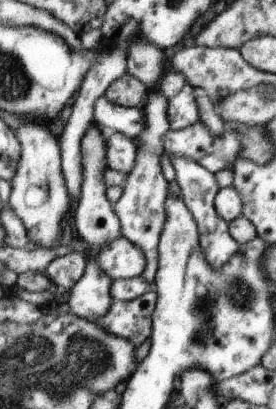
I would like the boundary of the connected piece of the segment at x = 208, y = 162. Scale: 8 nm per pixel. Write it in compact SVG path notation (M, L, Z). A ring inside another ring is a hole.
M199 121L185 130L169 129L165 134L165 151L168 154L185 156L205 165L213 174L229 169L241 157L241 133L227 125L221 136L215 136Z

